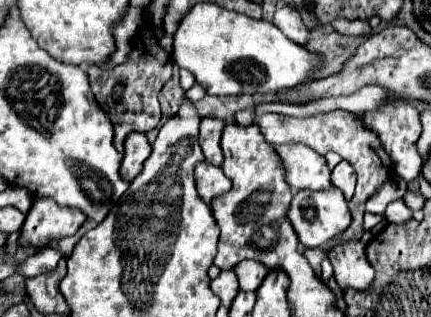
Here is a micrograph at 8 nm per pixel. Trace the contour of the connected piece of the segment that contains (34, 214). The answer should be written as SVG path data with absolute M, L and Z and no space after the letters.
M35 198L19 234L21 248L45 248L51 240L73 236L85 222L85 214L75 208L61 208L51 198Z

